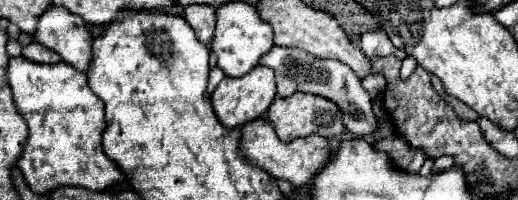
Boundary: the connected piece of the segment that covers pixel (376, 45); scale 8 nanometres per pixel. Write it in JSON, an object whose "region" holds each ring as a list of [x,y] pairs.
{"region":[[[382,28],[376,30],[368,30],[360,36],[362,40],[362,52],[372,58],[372,56],[388,56],[388,54],[396,54],[400,56],[400,50],[394,48],[394,44],[390,42],[388,34]]]}

